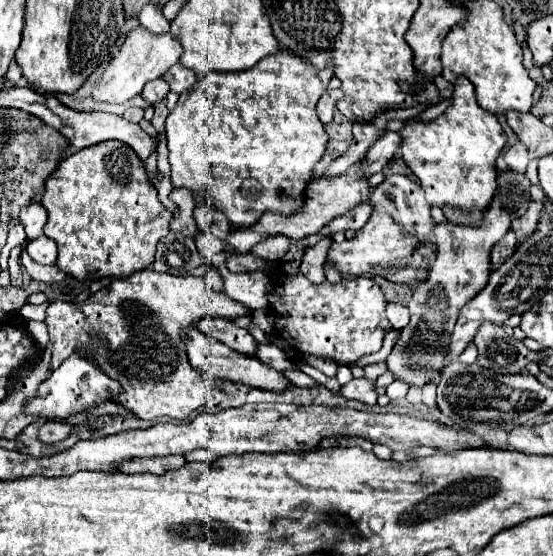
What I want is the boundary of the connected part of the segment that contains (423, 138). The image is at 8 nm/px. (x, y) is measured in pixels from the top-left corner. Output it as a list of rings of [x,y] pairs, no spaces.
[[[457,78],[455,90],[453,90],[453,104],[451,104],[439,118],[435,118],[435,120],[431,120],[431,122],[413,122],[413,120],[411,120],[411,122],[405,124],[405,128],[403,128],[399,134],[401,134],[401,138],[403,138],[403,142],[401,142],[401,158],[407,162],[409,170],[419,178],[419,182],[421,182],[421,186],[423,186],[423,190],[425,190],[427,202],[429,202],[431,206],[439,206],[439,208],[451,206],[451,208],[459,208],[459,210],[463,210],[463,212],[473,212],[473,210],[485,212],[485,210],[489,208],[489,204],[491,204],[491,200],[493,200],[493,196],[495,196],[495,192],[497,192],[497,174],[499,174],[499,172],[497,172],[497,168],[495,168],[495,162],[497,162],[497,158],[501,156],[503,148],[507,146],[507,136],[505,136],[505,132],[503,132],[499,120],[495,118],[495,114],[489,114],[487,110],[481,110],[481,106],[477,104],[477,98],[475,98],[475,90],[473,90],[473,86],[471,86],[471,82],[469,82],[467,78]]]

